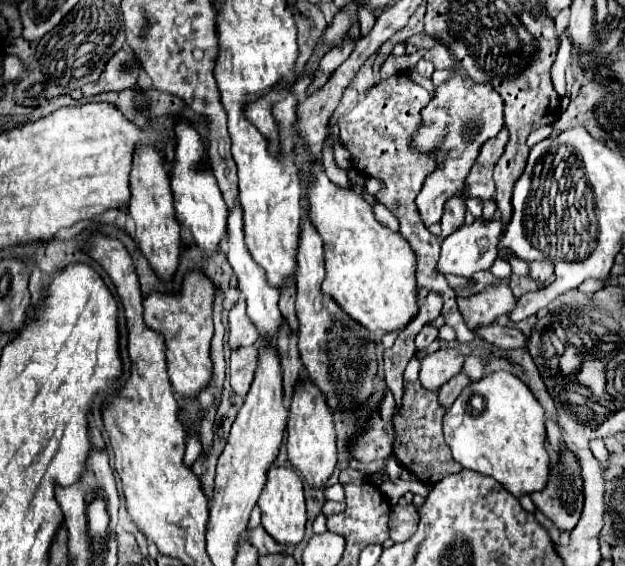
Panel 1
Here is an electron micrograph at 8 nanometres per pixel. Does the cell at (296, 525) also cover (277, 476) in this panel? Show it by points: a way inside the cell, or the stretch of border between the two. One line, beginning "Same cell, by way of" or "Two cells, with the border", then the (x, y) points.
Same cell, by way of (294, 505)

